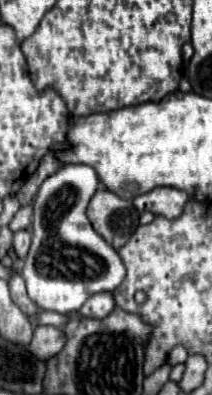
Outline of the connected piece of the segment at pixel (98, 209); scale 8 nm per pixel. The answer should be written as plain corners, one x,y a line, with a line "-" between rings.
98,188
96,194
92,196
90,204
88,204
88,218
94,226
94,230
108,242
112,244
114,248
120,248
128,242
128,236
138,228
138,212
134,208
132,202
128,200
122,200
118,198
114,192
110,190
104,190
104,188

